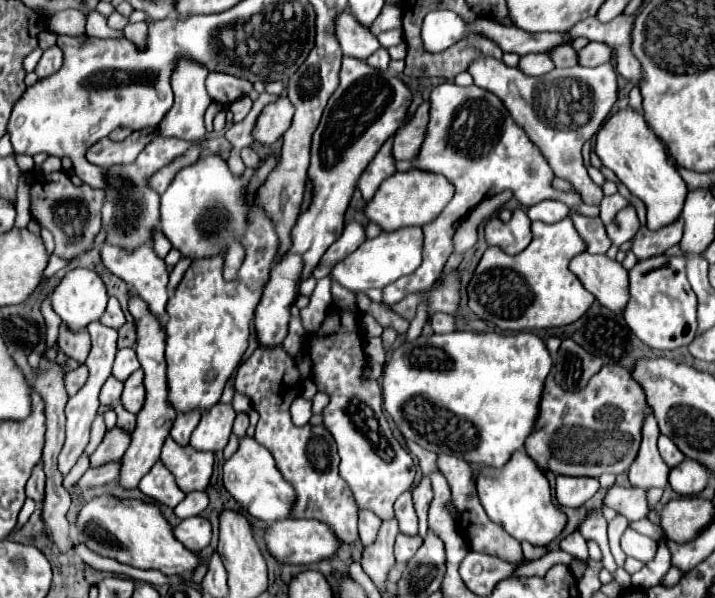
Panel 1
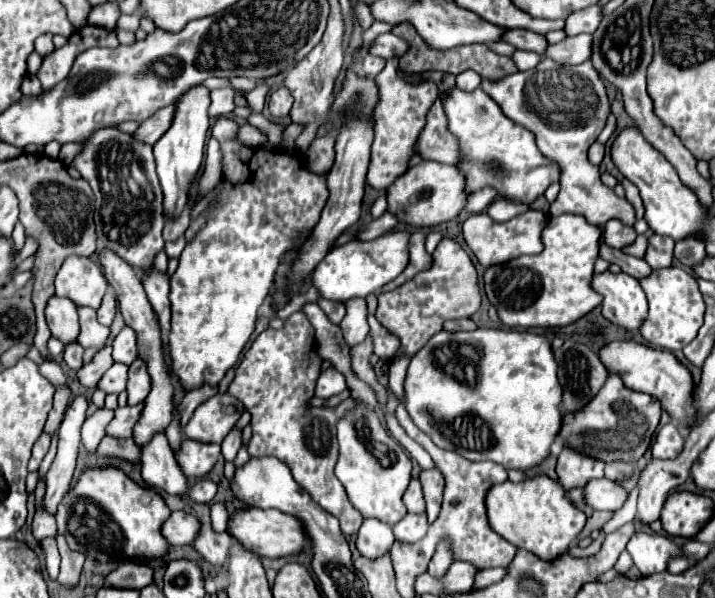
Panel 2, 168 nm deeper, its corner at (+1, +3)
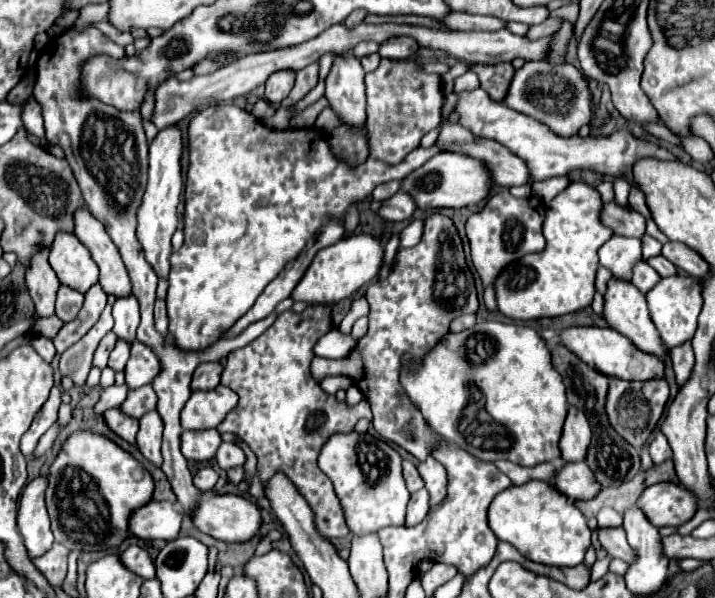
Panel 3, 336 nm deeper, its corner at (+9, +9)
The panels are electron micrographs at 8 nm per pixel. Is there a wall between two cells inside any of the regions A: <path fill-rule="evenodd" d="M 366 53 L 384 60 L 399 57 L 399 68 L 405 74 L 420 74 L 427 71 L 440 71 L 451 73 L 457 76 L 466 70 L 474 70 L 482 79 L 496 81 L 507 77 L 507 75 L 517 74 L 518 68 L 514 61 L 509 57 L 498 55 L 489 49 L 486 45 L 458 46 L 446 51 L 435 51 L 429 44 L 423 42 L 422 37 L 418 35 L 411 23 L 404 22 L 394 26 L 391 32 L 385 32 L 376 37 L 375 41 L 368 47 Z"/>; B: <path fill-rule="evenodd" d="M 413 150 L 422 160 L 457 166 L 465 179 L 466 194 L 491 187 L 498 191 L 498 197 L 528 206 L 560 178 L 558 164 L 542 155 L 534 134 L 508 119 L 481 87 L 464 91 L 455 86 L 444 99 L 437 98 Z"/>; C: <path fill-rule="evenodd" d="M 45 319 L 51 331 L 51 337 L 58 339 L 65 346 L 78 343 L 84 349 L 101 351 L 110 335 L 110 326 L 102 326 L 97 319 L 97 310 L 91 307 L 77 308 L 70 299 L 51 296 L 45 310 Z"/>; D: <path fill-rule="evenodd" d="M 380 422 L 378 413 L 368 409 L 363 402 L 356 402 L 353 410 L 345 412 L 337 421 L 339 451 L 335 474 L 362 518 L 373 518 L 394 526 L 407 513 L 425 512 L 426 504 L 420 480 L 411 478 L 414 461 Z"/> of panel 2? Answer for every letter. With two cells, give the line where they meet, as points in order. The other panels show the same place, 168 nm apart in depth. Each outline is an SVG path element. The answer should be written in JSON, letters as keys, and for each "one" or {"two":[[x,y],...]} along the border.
{"A":{"two":[[391,32],[403,38],[408,45],[408,48],[399,57]]},"B":{"two":[[441,99],[447,130],[456,140],[460,152],[460,160],[457,165]]},"C":{"two":[[78,308],[79,333],[77,335],[77,342]]},"D":{"two":[[411,478],[401,496],[401,501],[407,512]]}}

